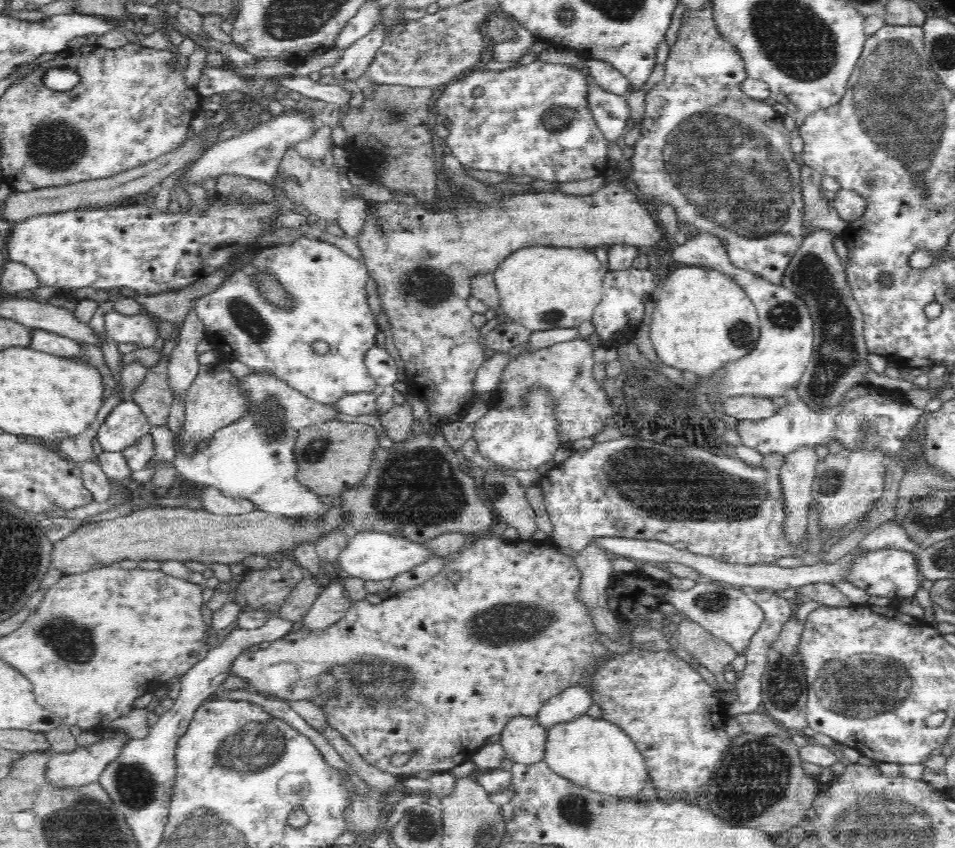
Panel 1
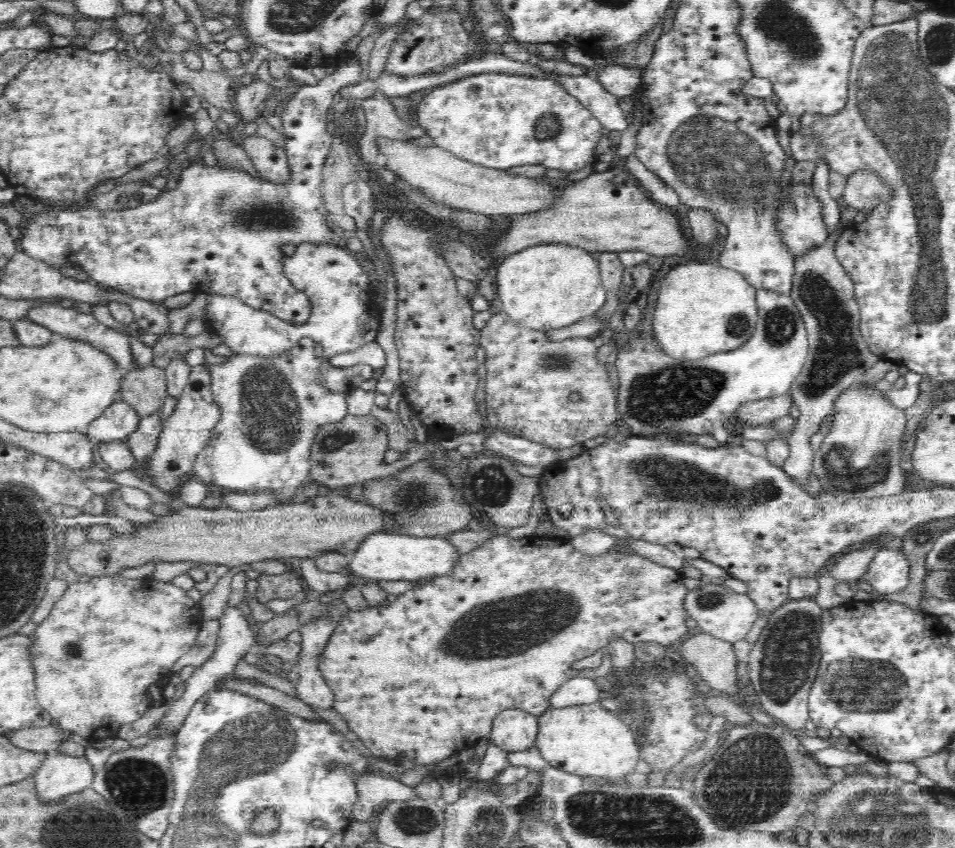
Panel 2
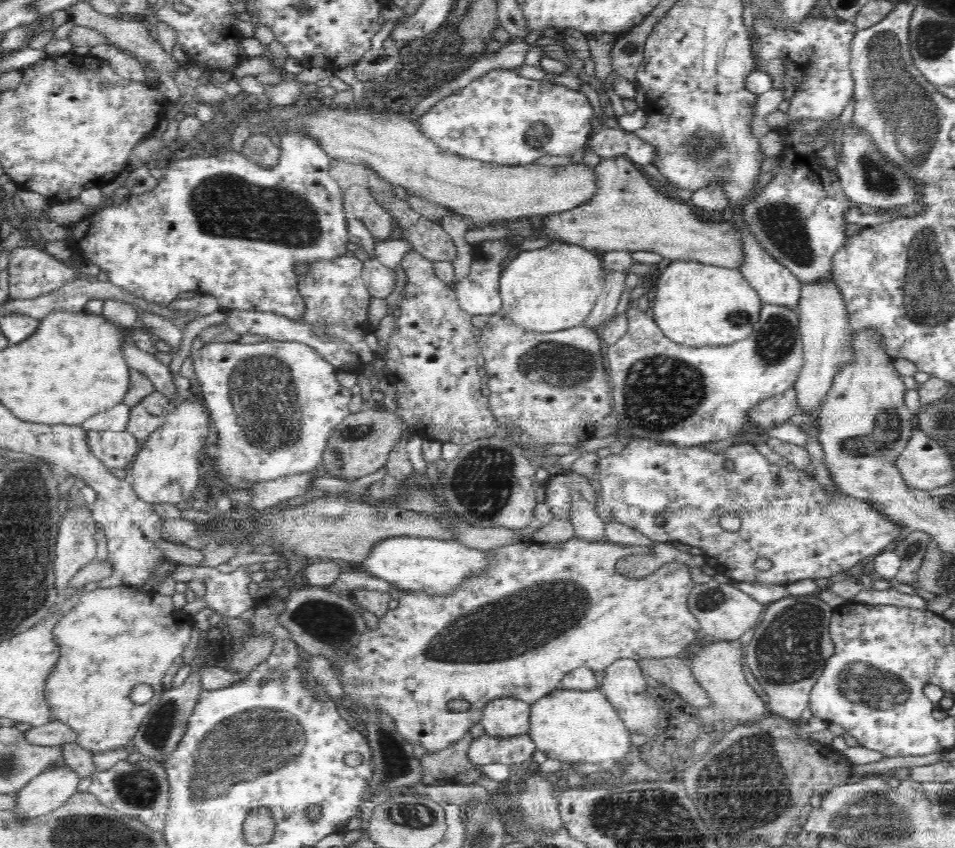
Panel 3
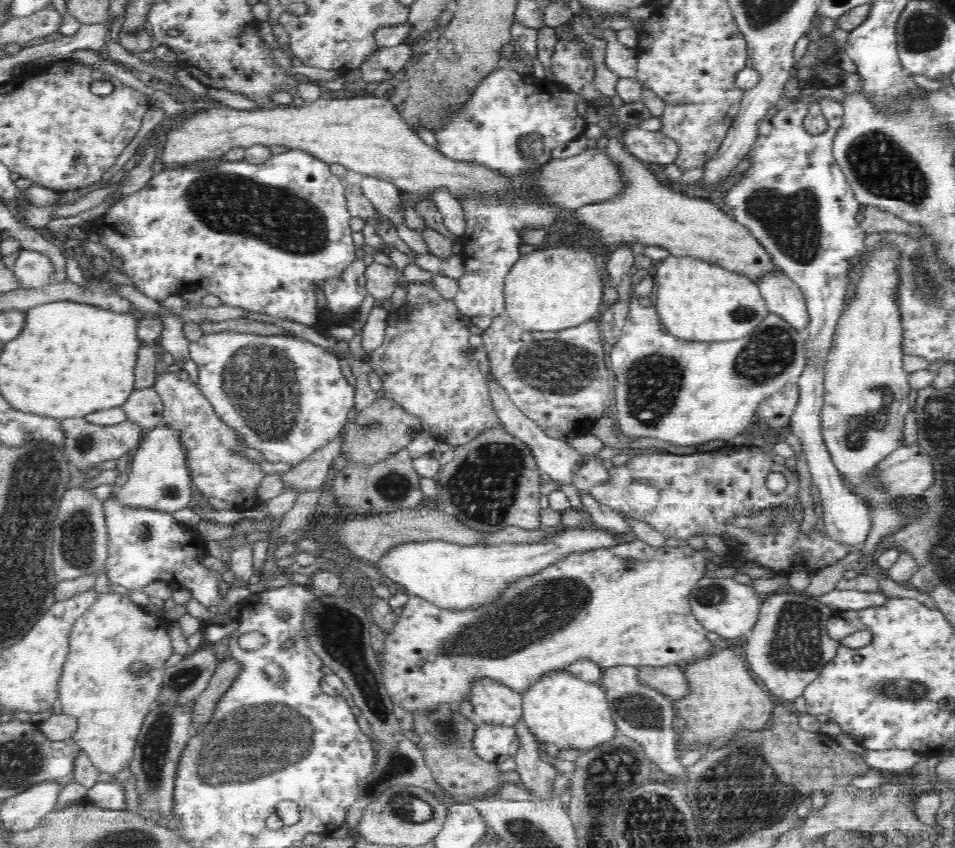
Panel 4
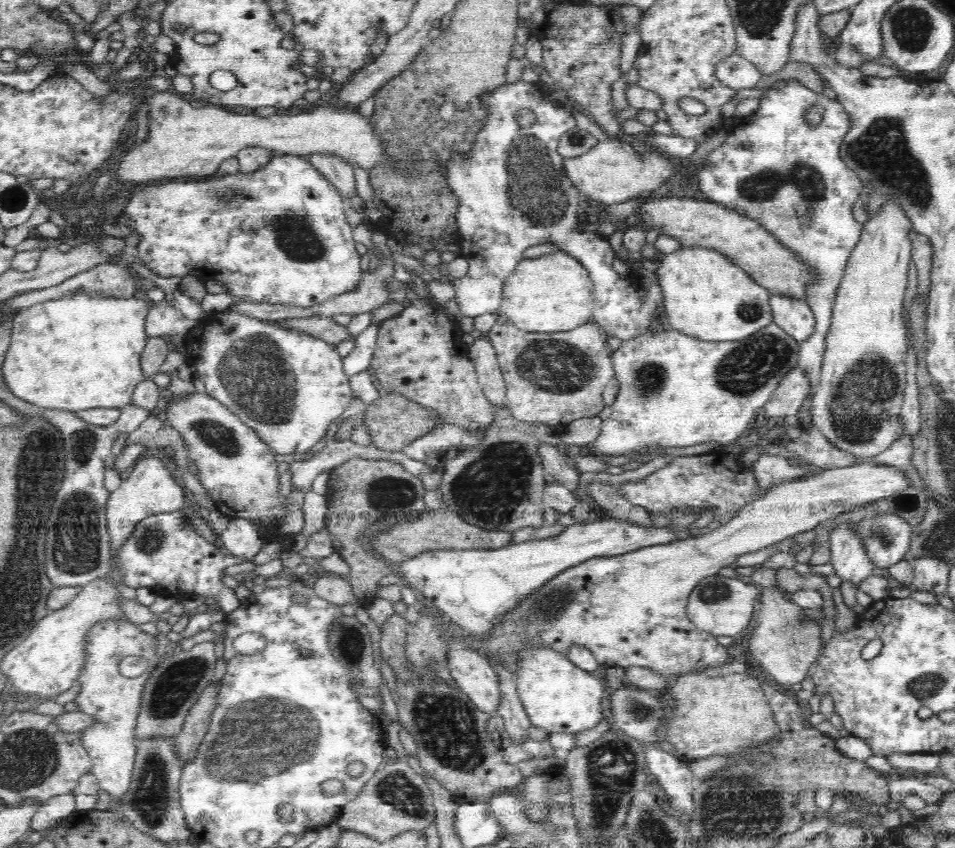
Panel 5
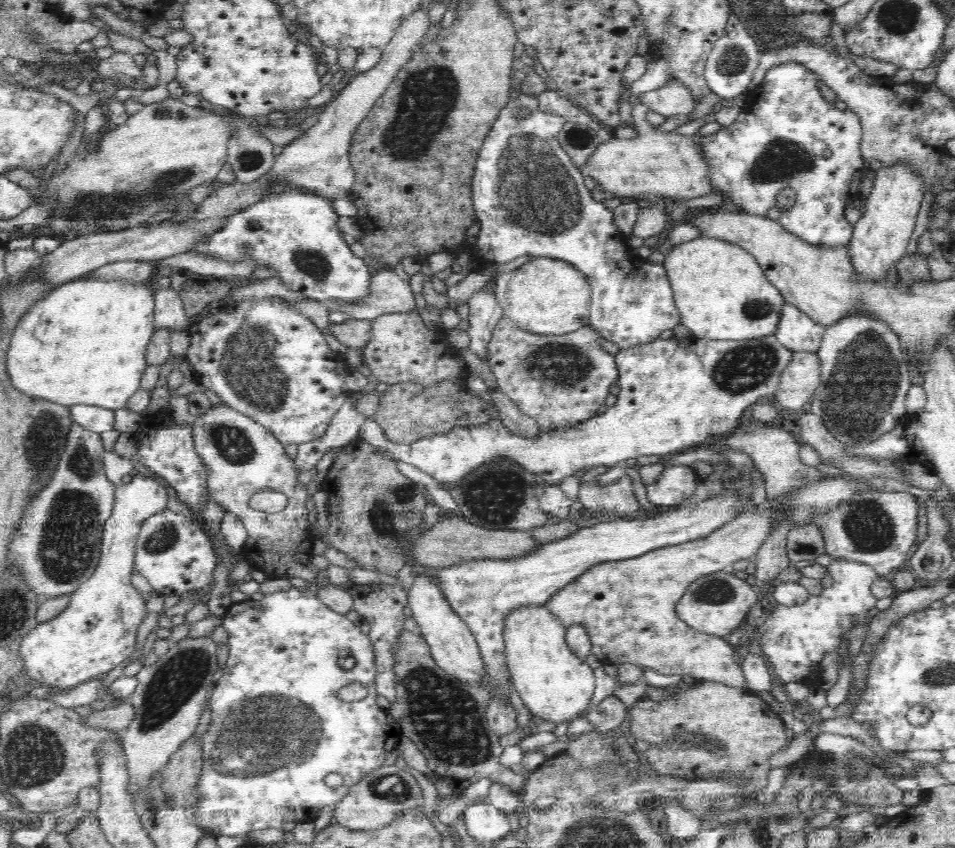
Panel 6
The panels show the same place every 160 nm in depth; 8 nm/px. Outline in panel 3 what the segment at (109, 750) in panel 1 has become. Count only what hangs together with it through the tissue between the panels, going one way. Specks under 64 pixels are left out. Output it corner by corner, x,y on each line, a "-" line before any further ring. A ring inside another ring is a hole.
54,765
16,792
16,817
31,819
60,808
78,792
80,775
68,765

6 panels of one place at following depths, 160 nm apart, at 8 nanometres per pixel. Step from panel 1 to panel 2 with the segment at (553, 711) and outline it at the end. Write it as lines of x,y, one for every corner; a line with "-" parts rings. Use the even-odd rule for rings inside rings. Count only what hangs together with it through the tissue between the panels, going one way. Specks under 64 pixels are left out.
577,676
567,680
550,698
549,708
566,708
599,701
603,693
594,679

